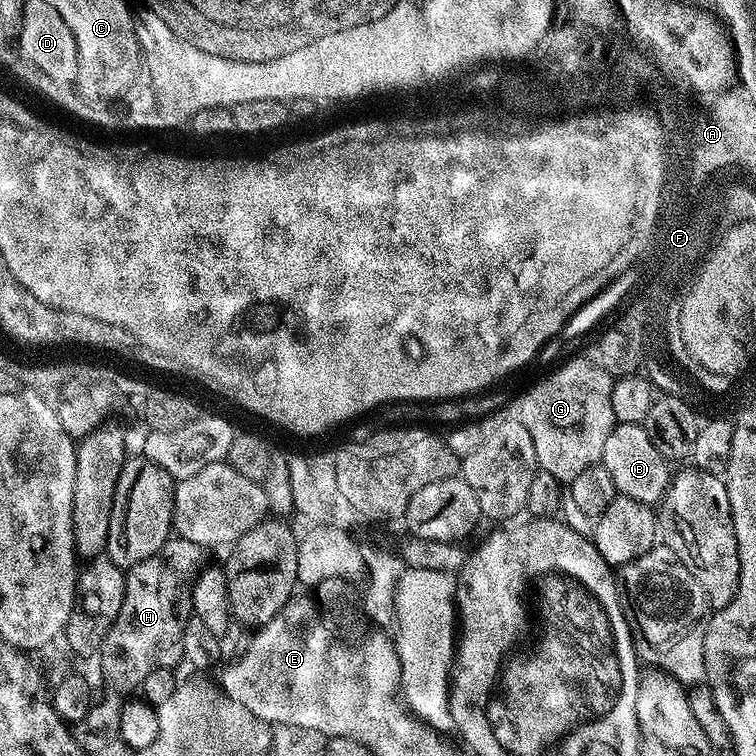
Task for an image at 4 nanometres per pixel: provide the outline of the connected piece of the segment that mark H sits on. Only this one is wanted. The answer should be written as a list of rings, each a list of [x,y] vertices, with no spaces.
[[[173,535],[157,552],[150,554],[142,562],[135,564],[126,572],[126,598],[122,598],[122,610],[118,610],[118,618],[114,626],[110,626],[107,647],[112,647],[112,661],[108,664],[108,681],[104,684],[104,697],[97,699],[84,720],[74,726],[74,735],[78,746],[89,754],[99,754],[106,750],[106,746],[120,740],[122,726],[122,708],[128,696],[139,689],[140,683],[146,674],[155,668],[175,669],[176,663],[182,660],[182,634],[192,612],[192,582],[196,578],[198,569],[205,563],[205,549],[198,547],[194,542],[186,542],[186,538]]]

